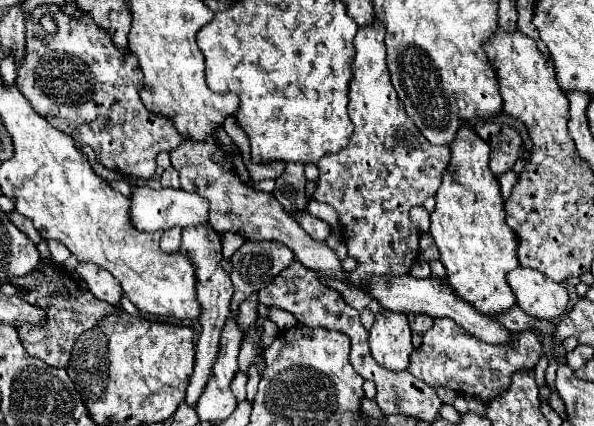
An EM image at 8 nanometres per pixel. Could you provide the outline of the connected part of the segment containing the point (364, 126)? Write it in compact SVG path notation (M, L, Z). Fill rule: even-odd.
M374 19L374 27L366 27L366 31L358 29L354 43L354 77L348 91L348 115L354 123L354 135L350 137L350 147L346 147L346 151L326 155L326 159L318 163L320 179L312 199L336 209L348 255L358 261L358 267L348 275L350 285L366 289L366 283L372 281L372 277L410 273L420 249L420 231L410 223L408 211L436 195L450 163L450 147L432 145L422 139L414 123L410 123L402 101L390 83L382 23ZM390 139L396 141L396 147L392 149L388 147Z

